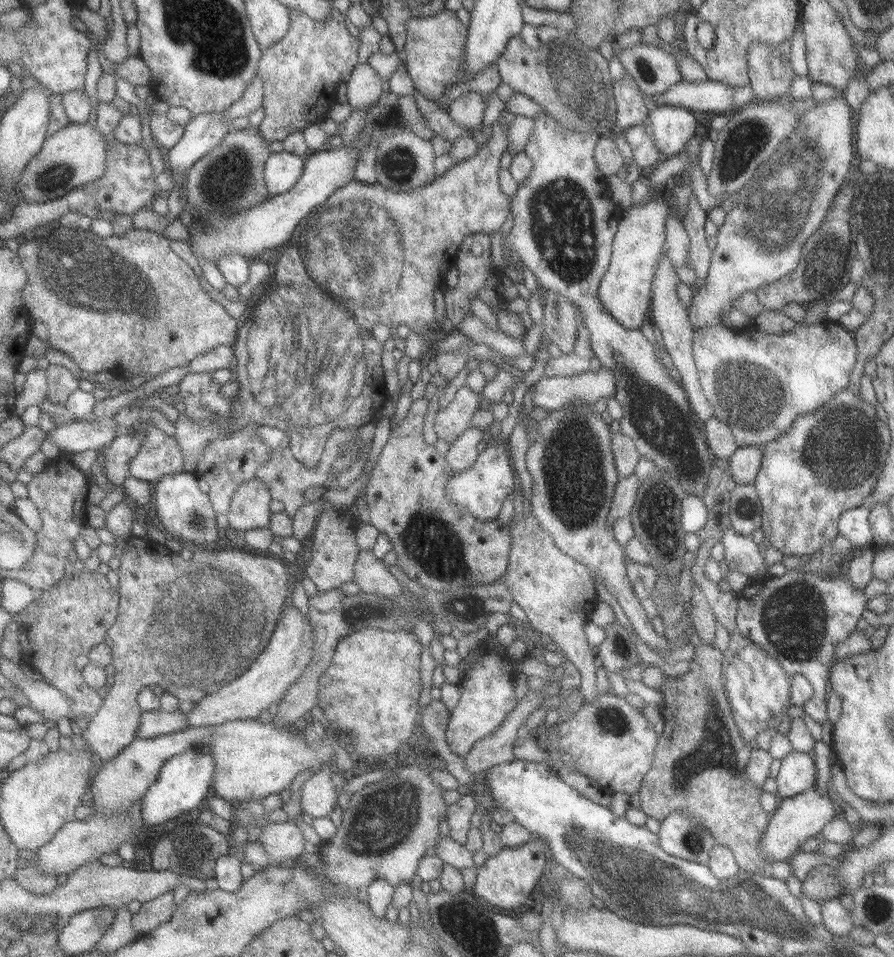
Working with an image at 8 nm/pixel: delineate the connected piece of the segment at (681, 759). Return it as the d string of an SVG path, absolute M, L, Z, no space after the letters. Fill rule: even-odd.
M698 645L694 658L688 662L689 670L675 677L665 675L658 691L662 699L658 708L663 720L663 732L658 736L651 769L643 776L638 793L639 810L647 818L663 820L672 810L687 815L705 827L717 845L728 848L739 872L763 874L767 866L759 855L759 839L770 815L759 805L761 790L755 789L745 774L750 749L743 745L741 736L733 723L730 706L726 699L722 678L722 653L713 645Z

